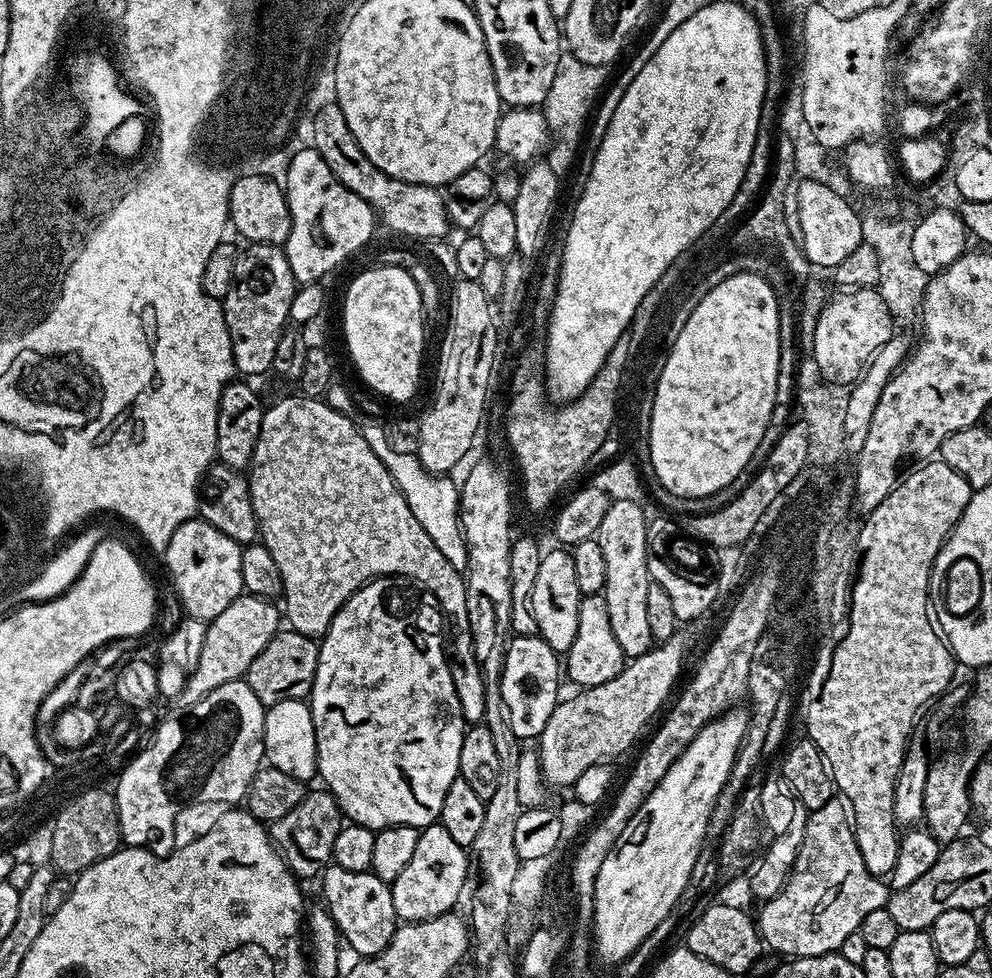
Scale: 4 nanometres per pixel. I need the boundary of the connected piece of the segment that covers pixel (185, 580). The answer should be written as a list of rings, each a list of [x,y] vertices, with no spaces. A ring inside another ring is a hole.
[[[199,518],[190,519],[174,530],[174,538],[170,538],[162,556],[180,595],[180,604],[191,619],[207,622],[218,618],[244,592],[241,547],[234,538],[226,538],[222,530],[214,530],[214,526]]]

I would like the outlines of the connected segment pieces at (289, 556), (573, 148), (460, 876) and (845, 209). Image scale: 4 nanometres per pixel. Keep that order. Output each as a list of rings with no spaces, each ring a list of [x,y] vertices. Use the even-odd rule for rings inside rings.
[[[295,394],[282,397],[277,404],[269,403],[264,409],[258,442],[246,475],[252,509],[258,521],[259,539],[266,550],[270,550],[270,558],[274,558],[282,573],[282,612],[287,627],[303,636],[322,638],[328,633],[334,614],[338,614],[340,607],[364,584],[378,576],[404,576],[419,584],[438,608],[460,627],[456,632],[456,664],[454,660],[451,665],[454,690],[465,721],[469,725],[481,723],[486,710],[486,686],[476,652],[472,649],[472,635],[467,628],[468,586],[465,577],[460,570],[450,566],[445,555],[414,518],[394,478],[378,460],[378,455],[367,446],[357,421],[332,409],[324,398]]]
[[[569,52],[560,55],[559,68],[555,72],[554,82],[551,83],[550,90],[547,91],[542,105],[542,111],[554,141],[554,145],[551,145],[547,151],[546,163],[549,164],[550,170],[553,170],[556,176],[565,177],[572,166],[580,140],[582,144],[590,96],[599,88],[606,73],[608,74],[605,67],[585,66]]]
[[[439,822],[429,824],[427,828],[420,829],[418,847],[414,850],[414,855],[410,858],[410,863],[403,868],[402,874],[392,881],[390,887],[394,898],[394,910],[401,921],[411,922],[413,920],[429,920],[435,916],[441,916],[453,911],[460,900],[460,895],[464,892],[464,883],[470,875],[469,853],[462,845],[454,842],[450,838],[450,833]]]
[[[799,179],[795,185],[798,236],[807,260],[813,267],[835,269],[843,258],[852,254],[864,241],[863,217],[854,210],[848,198],[814,180]]]

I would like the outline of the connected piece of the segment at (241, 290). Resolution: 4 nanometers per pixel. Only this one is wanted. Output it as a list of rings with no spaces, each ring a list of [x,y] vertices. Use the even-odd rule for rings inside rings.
[[[249,243],[247,247],[237,255],[232,285],[222,303],[234,366],[241,377],[252,378],[248,376],[260,376],[272,367],[274,350],[278,350],[278,338],[289,323],[290,302],[298,285],[281,245]]]

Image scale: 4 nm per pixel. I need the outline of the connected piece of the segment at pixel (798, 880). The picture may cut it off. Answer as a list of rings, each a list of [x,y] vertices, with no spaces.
[[[834,798],[826,806],[808,812],[805,834],[788,881],[778,895],[759,905],[760,939],[773,948],[769,948],[773,953],[784,958],[837,951],[850,934],[859,932],[862,918],[870,910],[887,905],[889,895],[889,885],[866,870],[849,809]]]

